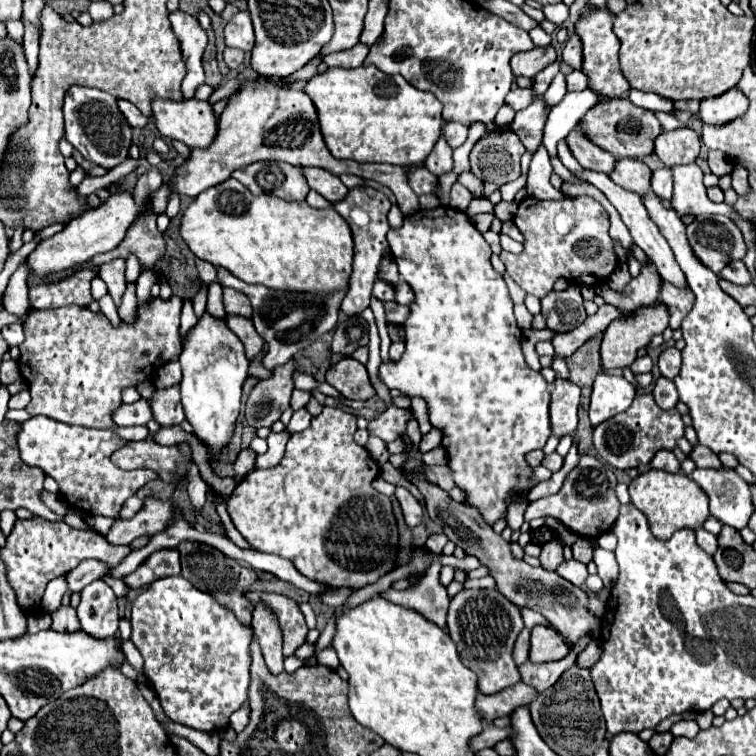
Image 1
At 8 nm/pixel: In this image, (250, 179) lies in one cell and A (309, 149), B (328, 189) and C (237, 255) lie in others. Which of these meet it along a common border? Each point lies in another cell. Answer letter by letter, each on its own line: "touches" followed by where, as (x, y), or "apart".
A: touches (268, 160)
B: touches (306, 178)
C: touches (264, 192)

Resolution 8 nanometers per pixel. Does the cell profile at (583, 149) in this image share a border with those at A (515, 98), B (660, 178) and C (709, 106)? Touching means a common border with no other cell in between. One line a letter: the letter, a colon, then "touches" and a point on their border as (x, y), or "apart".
A: apart
B: apart
C: apart

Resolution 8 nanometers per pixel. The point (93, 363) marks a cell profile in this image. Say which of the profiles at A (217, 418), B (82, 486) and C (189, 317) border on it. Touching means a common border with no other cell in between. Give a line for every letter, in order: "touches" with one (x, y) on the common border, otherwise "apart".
A: touches (180, 351)
B: touches (82, 425)
C: touches (179, 323)

